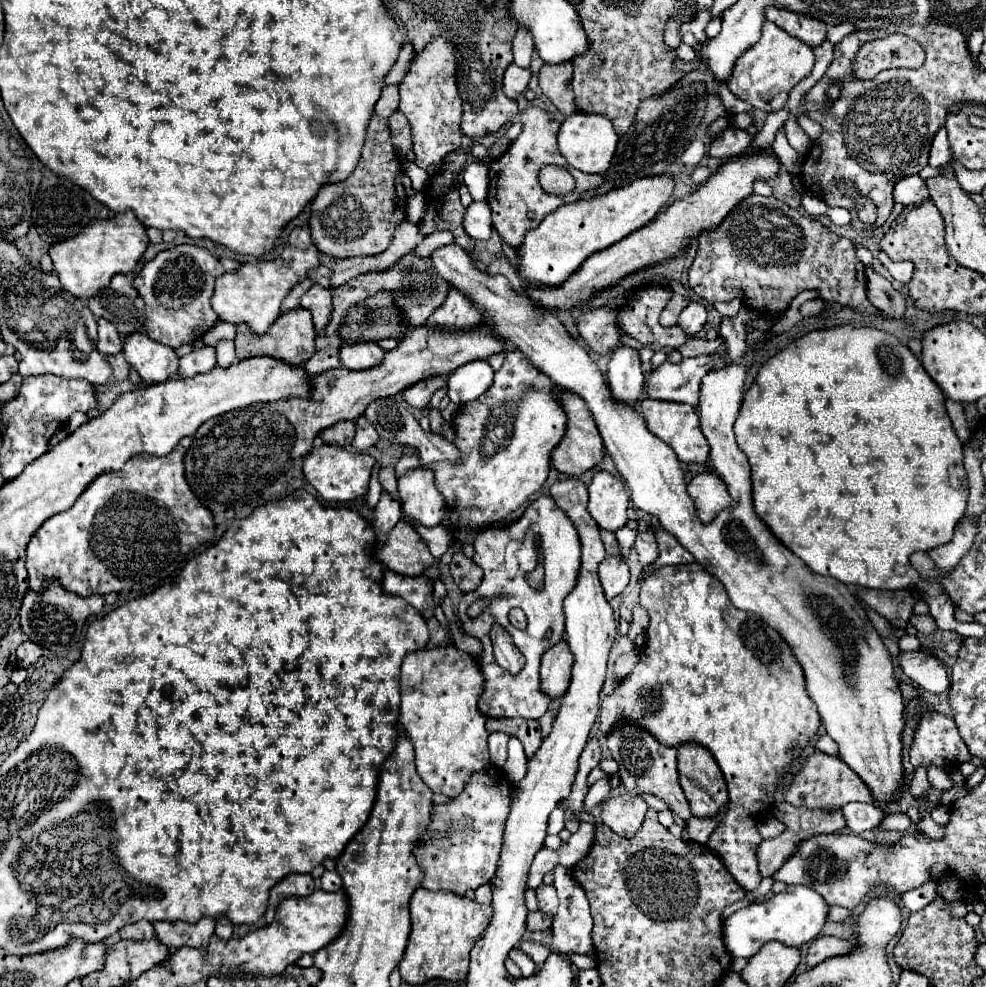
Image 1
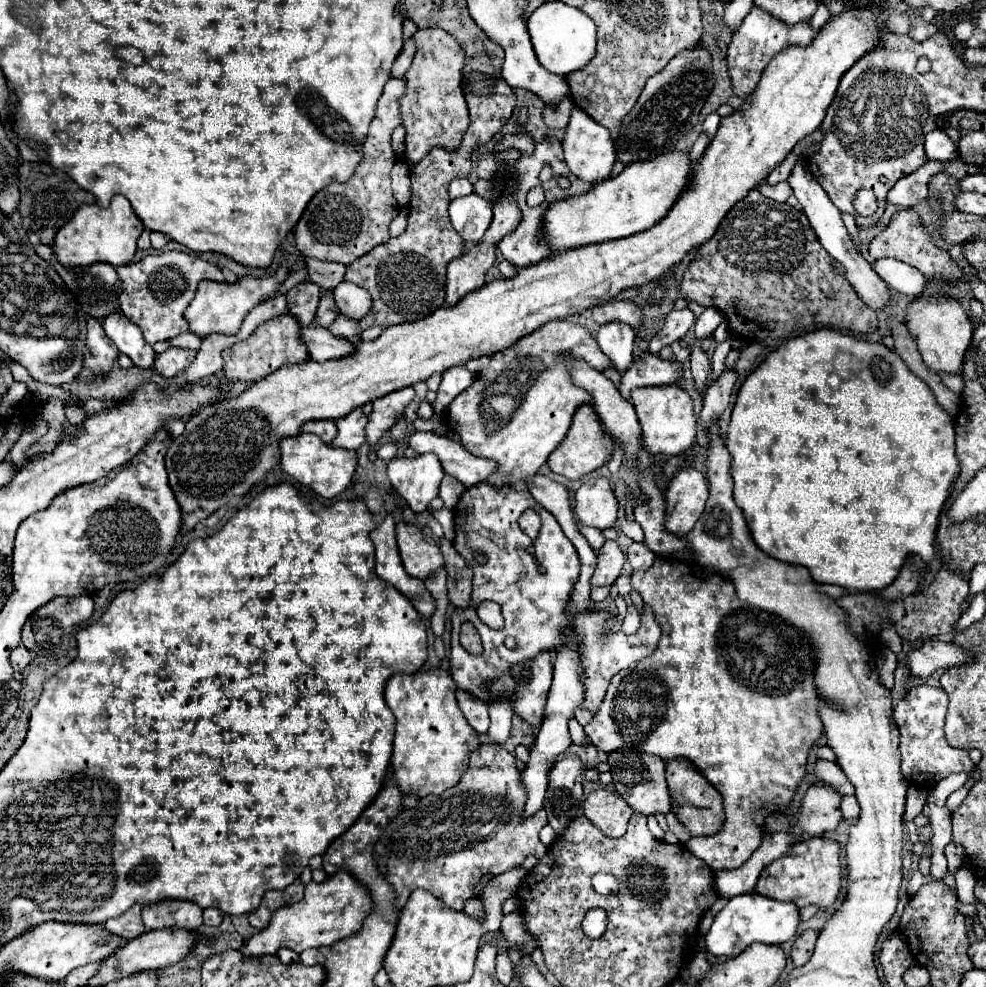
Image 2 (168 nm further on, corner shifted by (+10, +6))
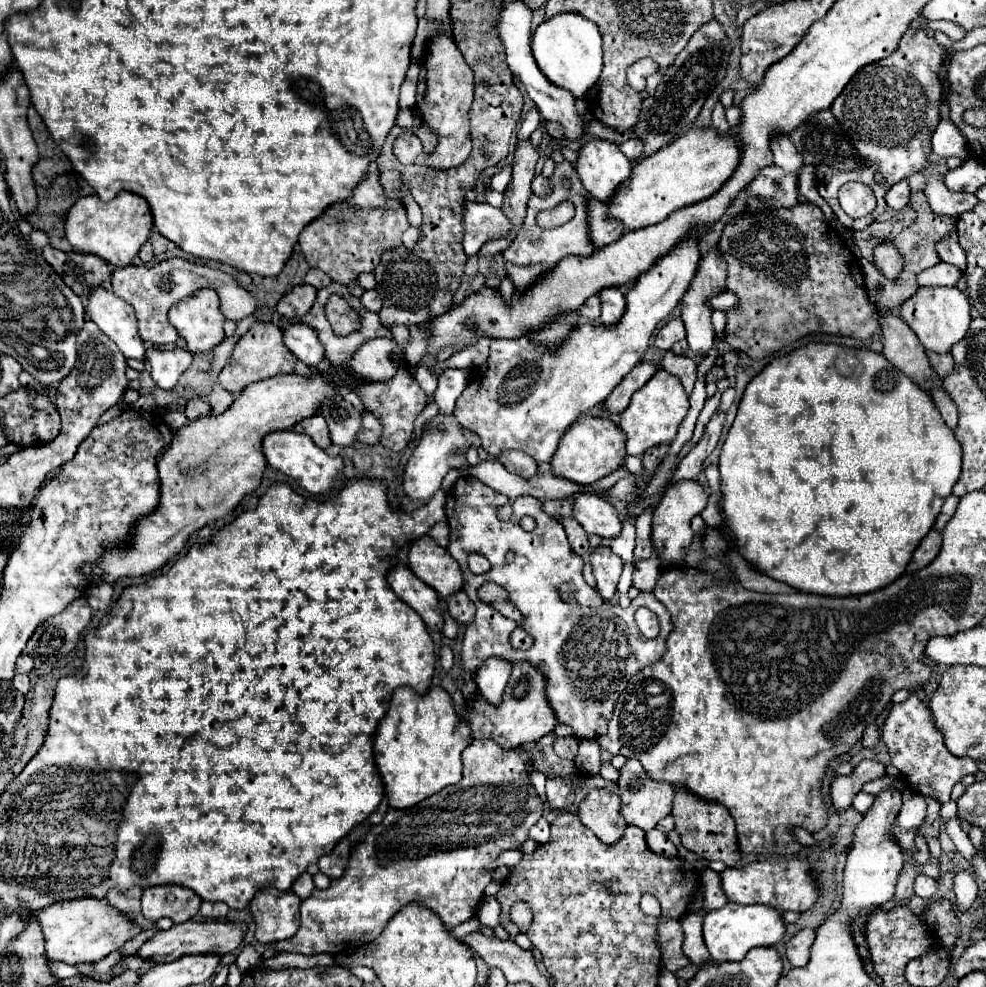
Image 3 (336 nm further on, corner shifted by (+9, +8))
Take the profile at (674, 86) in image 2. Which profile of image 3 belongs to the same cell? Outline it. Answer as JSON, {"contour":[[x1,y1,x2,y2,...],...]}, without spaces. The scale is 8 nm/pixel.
{"contour":[[717,19,707,21,703,27,699,27,699,31,695,31,687,47,677,55,675,63,665,71,665,79,657,87,655,95,643,101,643,109,639,115,641,119,635,127,635,137,645,143,643,155,647,157,653,155,655,151,659,151,661,147,675,141,687,131,687,127,699,115,705,99,723,81,725,67,729,65,729,55,731,55,731,41]]}

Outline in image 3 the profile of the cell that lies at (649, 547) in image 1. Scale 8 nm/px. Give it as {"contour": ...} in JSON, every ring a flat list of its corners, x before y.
{"contour":[[657,557,635,563,635,573,633,573,635,589,639,589,643,593,651,593,657,579,659,579,659,559]]}

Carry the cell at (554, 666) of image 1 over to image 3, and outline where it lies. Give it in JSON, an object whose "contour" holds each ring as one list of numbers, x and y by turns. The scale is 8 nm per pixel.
{"contour":[[515,663,511,679,505,687,505,693,499,705,487,703,487,699,481,693,477,693,473,699,467,701,471,737,493,739,503,749,515,749,523,743,539,741,543,735,551,733,557,725,555,715,551,715,551,707,547,707,547,699,543,691,545,691,543,675,529,663]]}

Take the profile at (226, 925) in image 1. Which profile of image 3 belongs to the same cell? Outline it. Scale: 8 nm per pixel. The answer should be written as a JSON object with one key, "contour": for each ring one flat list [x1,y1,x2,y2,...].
{"contour":[[203,901,201,909,199,909,199,913,205,919,225,919,227,911,229,911,229,907,225,903,209,903,209,901]]}

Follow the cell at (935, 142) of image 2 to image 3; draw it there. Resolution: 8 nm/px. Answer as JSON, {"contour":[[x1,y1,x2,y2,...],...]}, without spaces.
{"contour":[[941,119,937,129,933,131,933,153,943,155,943,157,961,157,965,159,969,149,967,149,967,139,961,135,961,131,951,123,951,119]]}

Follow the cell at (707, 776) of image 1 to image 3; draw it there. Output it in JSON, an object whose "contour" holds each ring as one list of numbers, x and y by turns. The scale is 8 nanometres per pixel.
{"contour":[[677,787,675,789,675,803,673,803,673,817,675,817,675,831,681,837,681,843,687,851,693,851,697,855,701,855,703,859,709,861,721,861,727,867,735,865,741,857,739,857,739,841,737,841,737,831,735,831,735,821,731,817,731,813,719,805,719,803,711,803,711,801,703,801,695,795,691,795,689,791]]}

